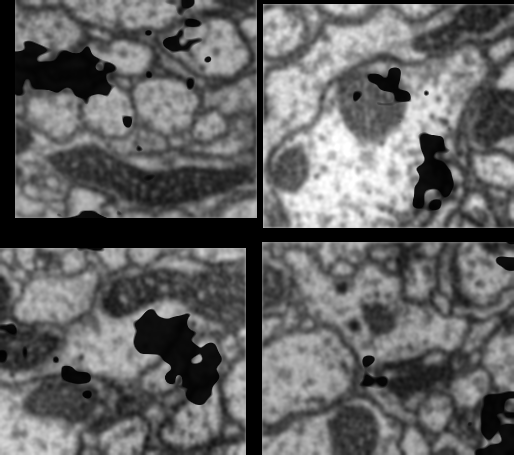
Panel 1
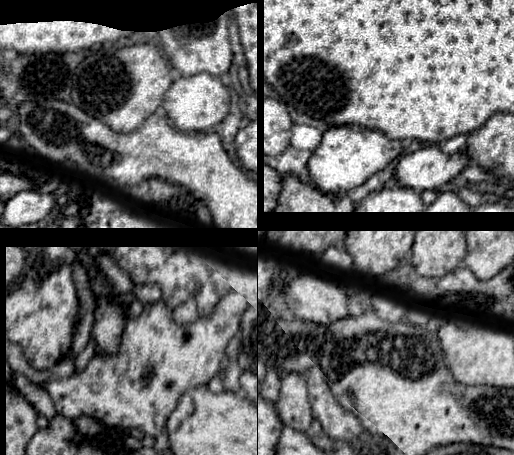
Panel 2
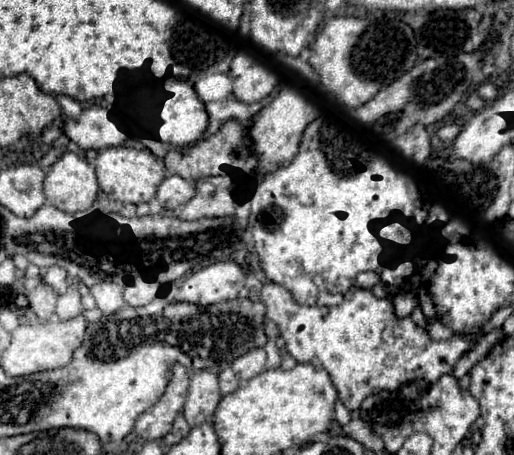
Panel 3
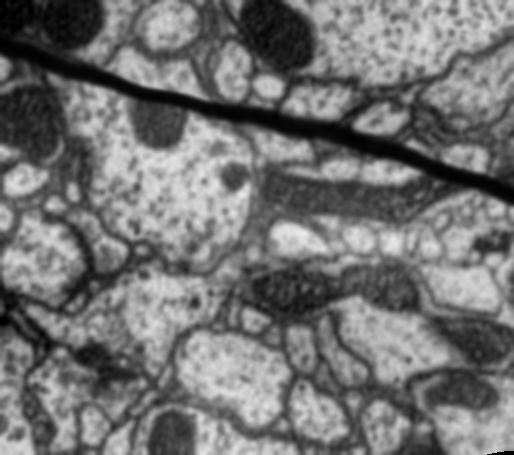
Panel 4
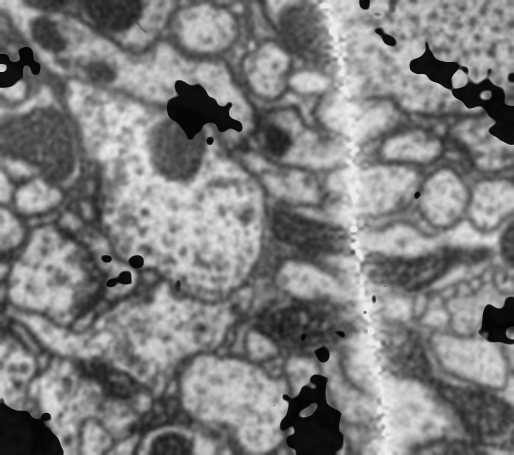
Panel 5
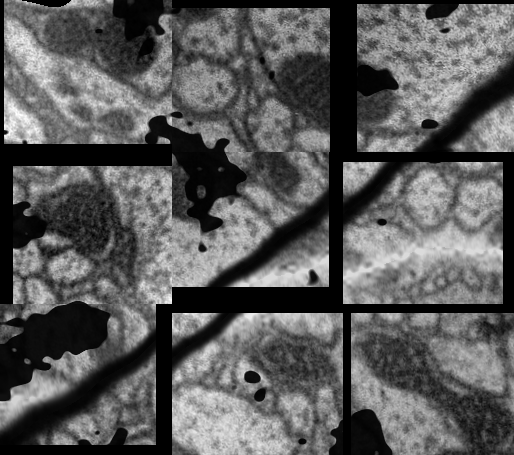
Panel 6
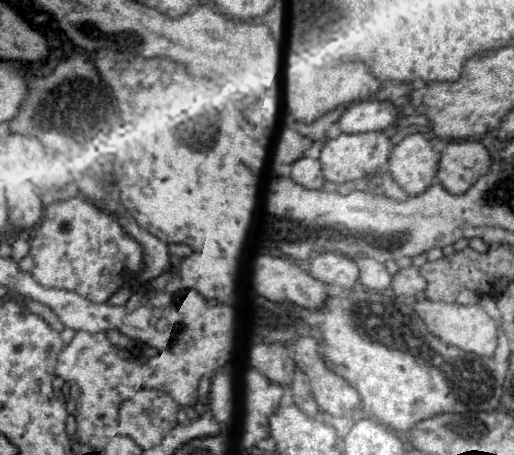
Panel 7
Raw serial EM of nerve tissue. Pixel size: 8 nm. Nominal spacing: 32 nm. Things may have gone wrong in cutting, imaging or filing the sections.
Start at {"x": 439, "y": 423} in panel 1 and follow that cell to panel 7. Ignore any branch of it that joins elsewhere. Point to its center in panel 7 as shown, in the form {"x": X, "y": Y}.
{"x": 119, "y": 451}

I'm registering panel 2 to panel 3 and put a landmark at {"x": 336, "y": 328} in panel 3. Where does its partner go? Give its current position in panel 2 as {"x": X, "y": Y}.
{"x": 174, "y": 349}

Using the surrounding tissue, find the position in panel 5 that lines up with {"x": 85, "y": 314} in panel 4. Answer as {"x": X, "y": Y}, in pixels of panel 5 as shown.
{"x": 89, "y": 332}

